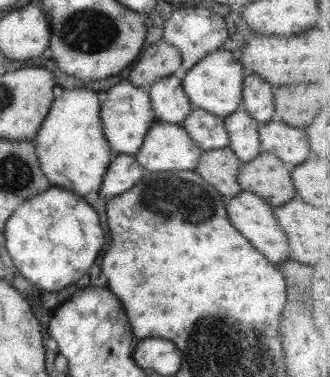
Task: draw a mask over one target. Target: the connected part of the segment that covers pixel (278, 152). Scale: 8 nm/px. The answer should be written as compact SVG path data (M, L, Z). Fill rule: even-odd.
M278 119L260 123L258 139L260 151L275 155L287 171L303 163L309 153L305 130L285 125Z

